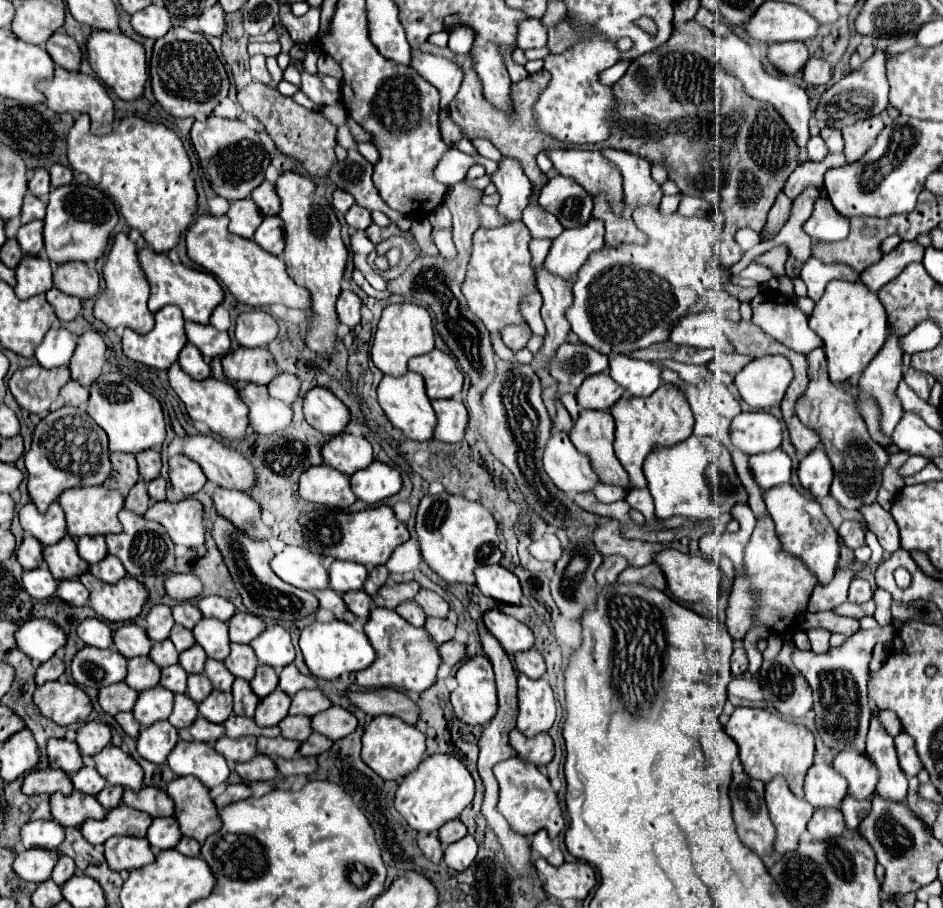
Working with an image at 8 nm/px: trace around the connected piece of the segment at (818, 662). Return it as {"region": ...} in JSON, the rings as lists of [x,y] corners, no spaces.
{"region":[[[877,626],[873,630],[859,630],[843,646],[831,648],[825,654],[803,654],[799,648],[793,650],[793,664],[805,676],[813,688],[813,710],[817,714],[817,732],[823,738],[823,744],[839,752],[851,748],[865,752],[865,736],[869,728],[869,698],[867,698],[867,672],[871,652],[877,640],[891,640],[893,626]]]}

